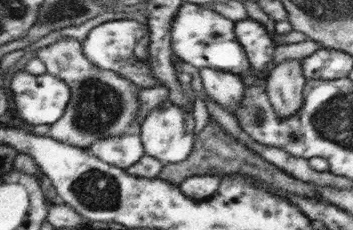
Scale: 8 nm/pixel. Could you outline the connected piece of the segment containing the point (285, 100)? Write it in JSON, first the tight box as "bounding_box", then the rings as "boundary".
{"bounding_box":[265,60,307,118],"boundary":[[[285,60],[268,71],[265,78],[266,94],[276,114],[280,118],[292,116],[301,107],[302,101],[304,100],[304,85],[307,79],[303,73],[302,60]]]}

